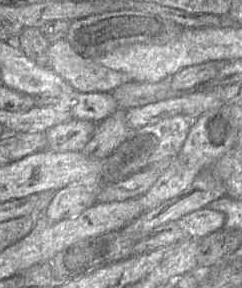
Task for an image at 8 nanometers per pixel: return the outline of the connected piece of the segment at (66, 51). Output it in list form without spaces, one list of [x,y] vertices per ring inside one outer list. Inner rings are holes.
[[[66,38],[50,43],[47,55],[48,66],[80,92],[110,93],[132,81],[127,73],[109,69],[90,57],[83,57]]]

